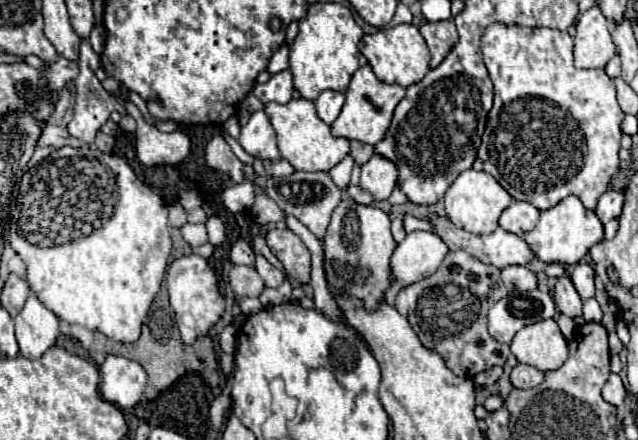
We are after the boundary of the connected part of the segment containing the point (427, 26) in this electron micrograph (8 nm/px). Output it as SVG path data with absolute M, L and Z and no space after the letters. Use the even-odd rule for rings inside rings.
M442 20L442 22L424 22L420 26L420 34L424 36L428 50L430 50L430 68L436 68L452 50L452 46L458 40L458 32L452 20Z

